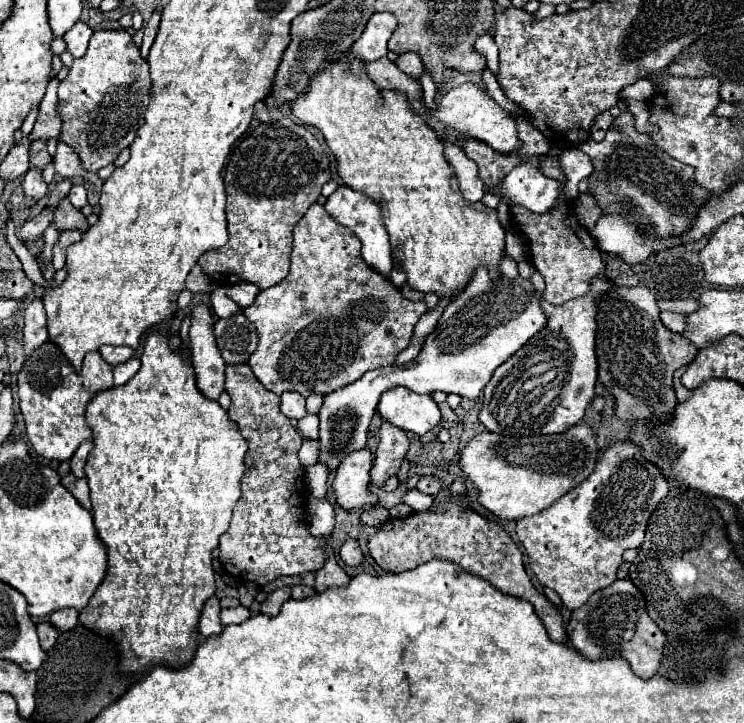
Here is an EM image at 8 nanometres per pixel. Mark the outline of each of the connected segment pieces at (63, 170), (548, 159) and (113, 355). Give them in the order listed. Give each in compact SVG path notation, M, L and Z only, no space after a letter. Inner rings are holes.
M65 142L57 144L53 164L55 164L55 172L61 174L63 178L75 178L85 172L81 170L81 162L77 162L77 154L73 154L73 150Z
M543 156L543 160L541 160L541 172L543 172L547 178L557 180L561 186L567 182L567 178L565 178L565 174L563 174L563 170L561 170L561 162L559 162L559 158L555 158L555 156Z
M101 346L99 354L109 366L119 366L133 356L133 350L129 350L127 346Z

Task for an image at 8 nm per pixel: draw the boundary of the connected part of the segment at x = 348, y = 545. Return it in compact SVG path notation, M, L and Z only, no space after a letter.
M353 538L345 540L345 544L343 544L341 550L339 550L339 556L341 556L341 560L343 560L347 566L359 566L359 564L361 564L361 558L363 558L361 548L359 548L359 542L353 540Z

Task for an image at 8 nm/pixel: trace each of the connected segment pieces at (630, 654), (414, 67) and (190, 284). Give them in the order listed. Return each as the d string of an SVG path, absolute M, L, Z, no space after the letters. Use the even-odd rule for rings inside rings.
M617 580L611 586L597 590L589 602L573 610L571 620L567 622L567 636L571 646L577 648L585 658L599 660L621 656L641 678L651 678L657 674L665 644L665 634L649 618L643 594L631 580Z
M405 52L405 54L401 54L401 56L397 58L395 64L397 64L407 76L411 76L411 78L415 78L415 80L419 82L419 78L421 78L421 74L423 74L423 62L421 62L421 58L419 58L417 54Z
M195 264L187 276L187 290L191 290L193 294L199 292L211 292L213 290L213 282L211 278L207 278L207 274L203 274L203 270Z

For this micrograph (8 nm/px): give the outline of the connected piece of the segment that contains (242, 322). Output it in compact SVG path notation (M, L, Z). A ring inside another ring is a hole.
M237 312L229 318L217 318L215 326L215 340L227 364L237 364L249 360L249 356L257 348L258 337L256 329L243 312Z

